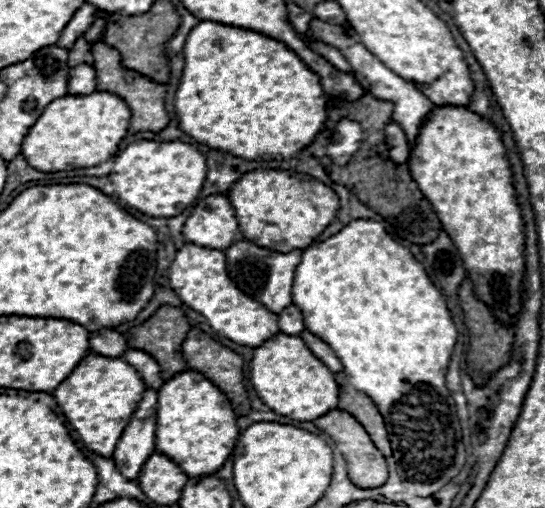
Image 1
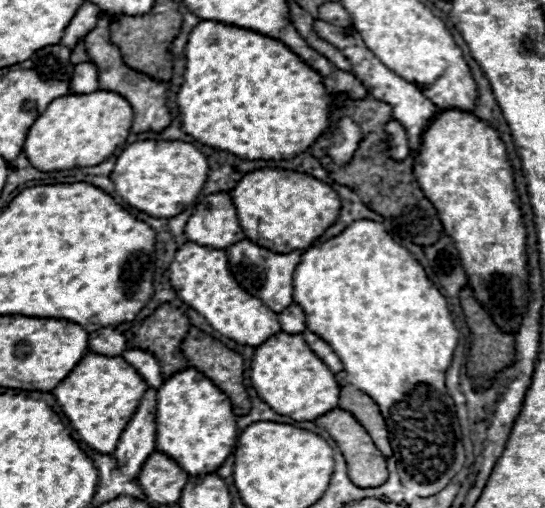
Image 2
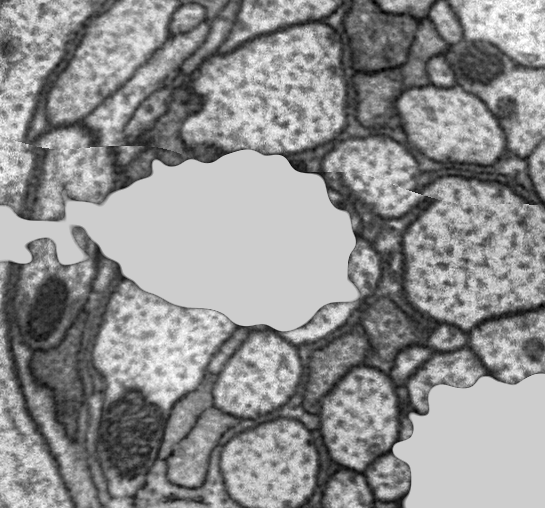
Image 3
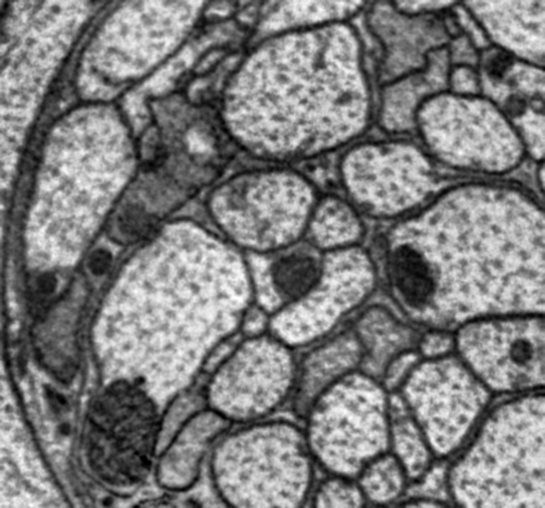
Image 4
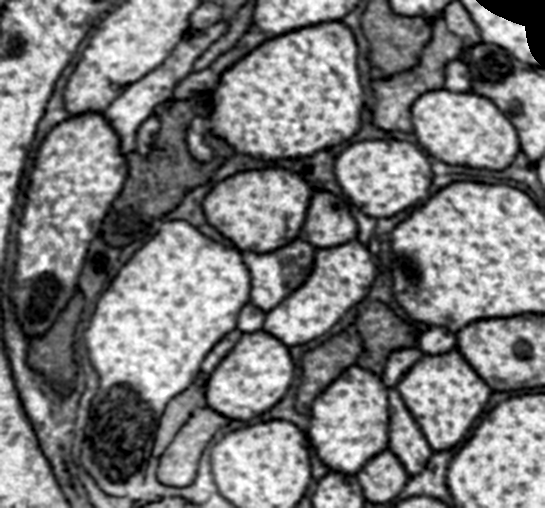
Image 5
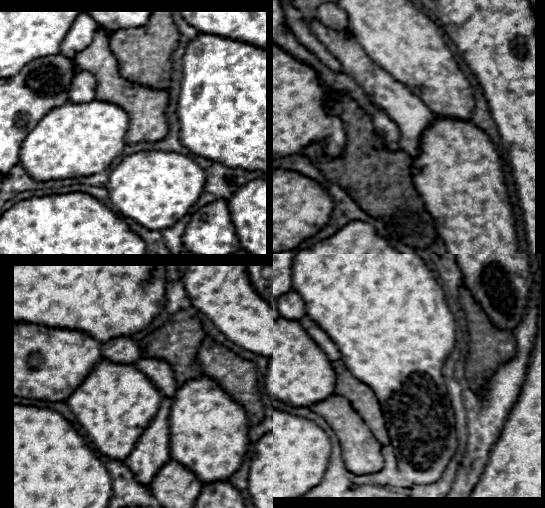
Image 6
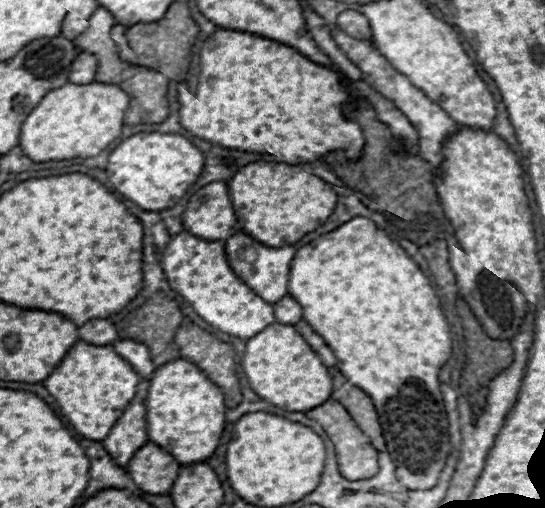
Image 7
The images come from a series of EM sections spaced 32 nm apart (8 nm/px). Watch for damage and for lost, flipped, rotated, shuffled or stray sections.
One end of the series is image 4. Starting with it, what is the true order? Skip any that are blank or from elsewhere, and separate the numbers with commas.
4, 1, 2, 5, 6, 7, 3

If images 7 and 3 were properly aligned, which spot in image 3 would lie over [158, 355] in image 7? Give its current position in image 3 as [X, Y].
[386, 363]

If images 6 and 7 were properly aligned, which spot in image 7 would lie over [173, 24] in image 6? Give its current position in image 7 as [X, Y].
[189, 18]

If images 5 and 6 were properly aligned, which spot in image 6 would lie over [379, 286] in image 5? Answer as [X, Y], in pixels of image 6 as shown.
[179, 297]

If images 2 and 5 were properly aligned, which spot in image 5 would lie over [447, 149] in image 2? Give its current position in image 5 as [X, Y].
[97, 149]

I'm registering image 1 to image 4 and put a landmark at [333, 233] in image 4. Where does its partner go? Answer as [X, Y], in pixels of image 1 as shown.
[211, 233]

